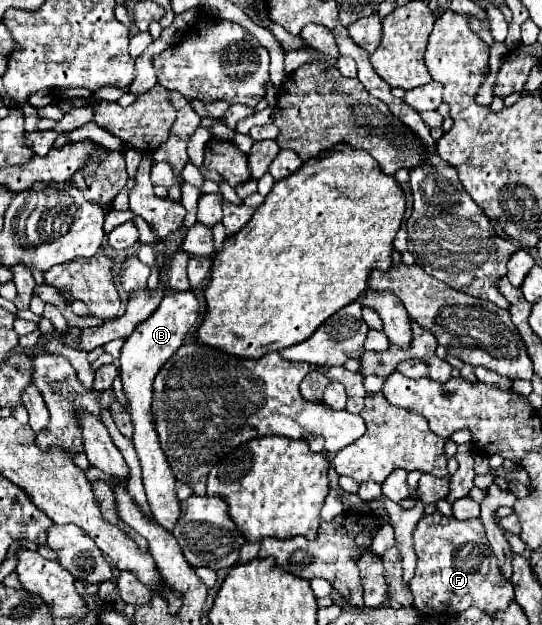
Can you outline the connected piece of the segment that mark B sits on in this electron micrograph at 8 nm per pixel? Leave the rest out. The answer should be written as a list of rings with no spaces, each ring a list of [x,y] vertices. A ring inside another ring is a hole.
[[[165,286],[159,308],[143,324],[135,328],[135,332],[125,340],[121,348],[121,382],[123,382],[125,400],[127,400],[127,412],[133,424],[133,446],[141,460],[147,502],[149,502],[153,518],[169,532],[173,530],[173,524],[179,518],[179,500],[175,496],[175,476],[161,450],[159,434],[153,424],[151,402],[153,402],[153,380],[157,372],[185,344],[187,334],[193,330],[193,326],[197,324],[201,316],[199,300],[195,296],[181,296],[181,294],[183,292],[177,292]]]

